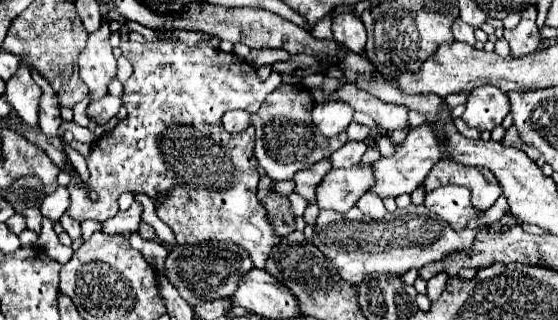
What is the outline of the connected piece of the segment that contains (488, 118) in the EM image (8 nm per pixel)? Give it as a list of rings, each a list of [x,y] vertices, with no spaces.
[[[484,85],[478,87],[476,91],[470,91],[462,119],[468,123],[468,127],[492,131],[508,115],[510,111],[508,105],[510,105],[508,95],[504,91],[492,85]]]

